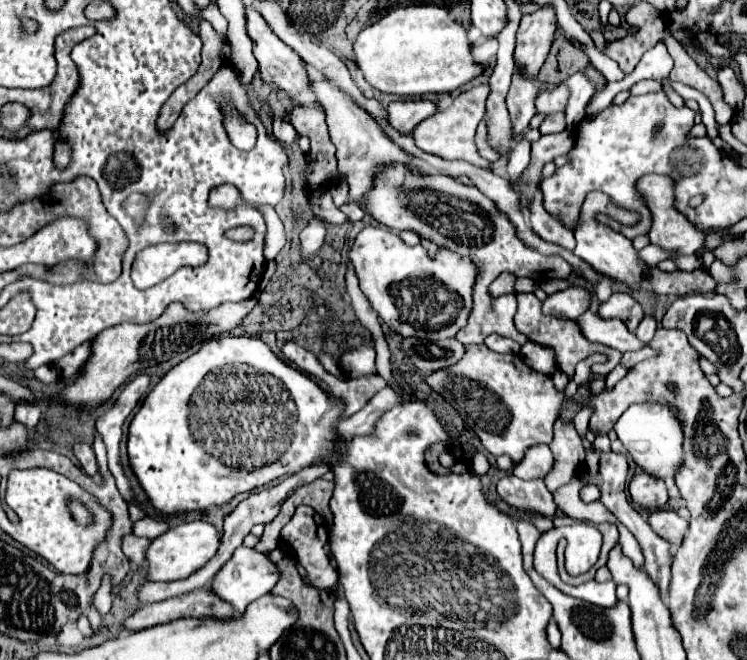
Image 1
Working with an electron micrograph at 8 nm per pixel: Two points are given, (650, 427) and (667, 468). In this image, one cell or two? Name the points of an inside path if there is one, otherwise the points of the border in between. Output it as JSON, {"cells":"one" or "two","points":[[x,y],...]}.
{"cells":"one","points":[[663,448]]}

